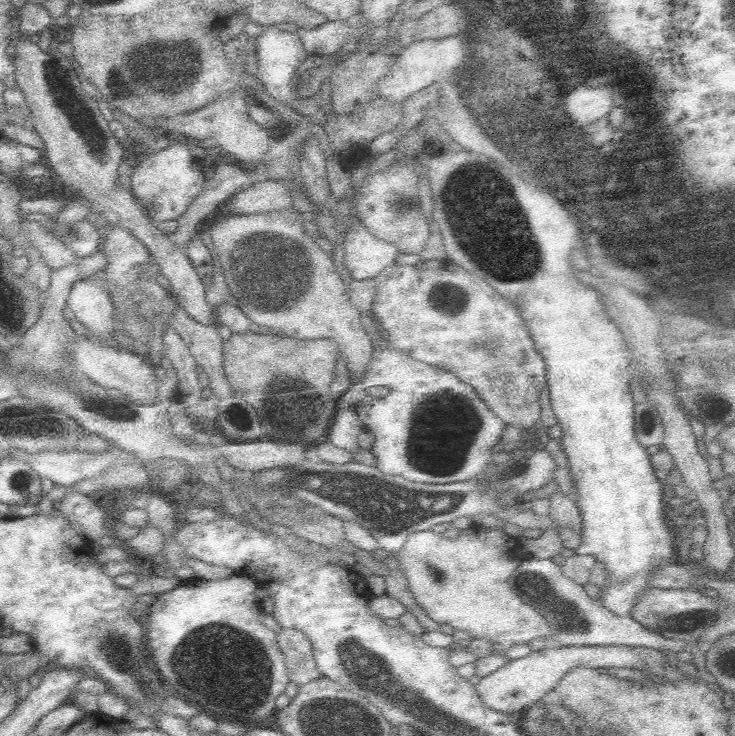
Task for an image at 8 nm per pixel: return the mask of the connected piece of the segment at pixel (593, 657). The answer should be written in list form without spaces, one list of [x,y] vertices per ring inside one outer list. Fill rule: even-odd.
[[[547,645],[539,651],[530,651],[527,656],[508,660],[502,668],[487,674],[475,684],[477,693],[486,707],[512,714],[520,710],[529,710],[541,703],[545,694],[552,691],[562,680],[566,672],[574,668],[584,667],[593,669],[634,668],[644,666],[633,648],[628,646],[556,646]]]

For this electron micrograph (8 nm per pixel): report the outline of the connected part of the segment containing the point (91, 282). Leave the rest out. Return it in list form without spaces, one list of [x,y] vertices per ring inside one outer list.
[[[100,275],[76,281],[67,298],[66,309],[87,328],[86,334],[102,338],[113,330],[112,297],[108,295]]]

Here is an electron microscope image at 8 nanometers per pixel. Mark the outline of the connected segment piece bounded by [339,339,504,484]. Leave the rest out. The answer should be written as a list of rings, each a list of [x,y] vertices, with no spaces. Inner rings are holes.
[[[379,339],[375,343],[366,374],[357,382],[352,382],[339,401],[352,407],[361,423],[374,433],[375,442],[371,452],[378,463],[378,470],[384,474],[402,476],[408,481],[420,483],[464,483],[476,480],[484,472],[492,454],[492,446],[500,440],[504,426],[472,390],[450,372],[416,362],[386,340]],[[372,386],[386,386],[390,392],[384,398],[372,398],[366,391]]]

